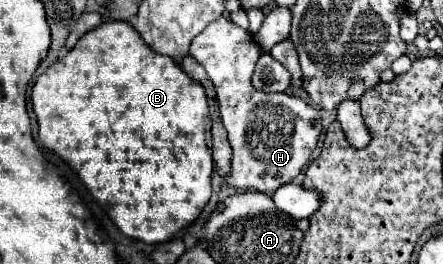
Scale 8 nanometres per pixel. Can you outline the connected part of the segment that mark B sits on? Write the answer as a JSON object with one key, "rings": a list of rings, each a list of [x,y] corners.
{"rings":[[[105,21],[97,29],[87,31],[61,61],[53,63],[43,75],[37,77],[31,91],[31,103],[39,121],[39,143],[45,149],[49,149],[53,155],[63,159],[75,171],[77,179],[85,185],[85,189],[99,203],[99,207],[107,211],[107,215],[123,235],[139,239],[143,243],[169,241],[177,231],[193,223],[203,211],[203,207],[207,205],[211,197],[213,157],[211,157],[211,115],[209,115],[205,89],[199,81],[193,81],[171,57],[155,53],[151,47],[147,47],[147,43],[139,37],[139,33],[135,33],[135,29],[129,23]]]}

